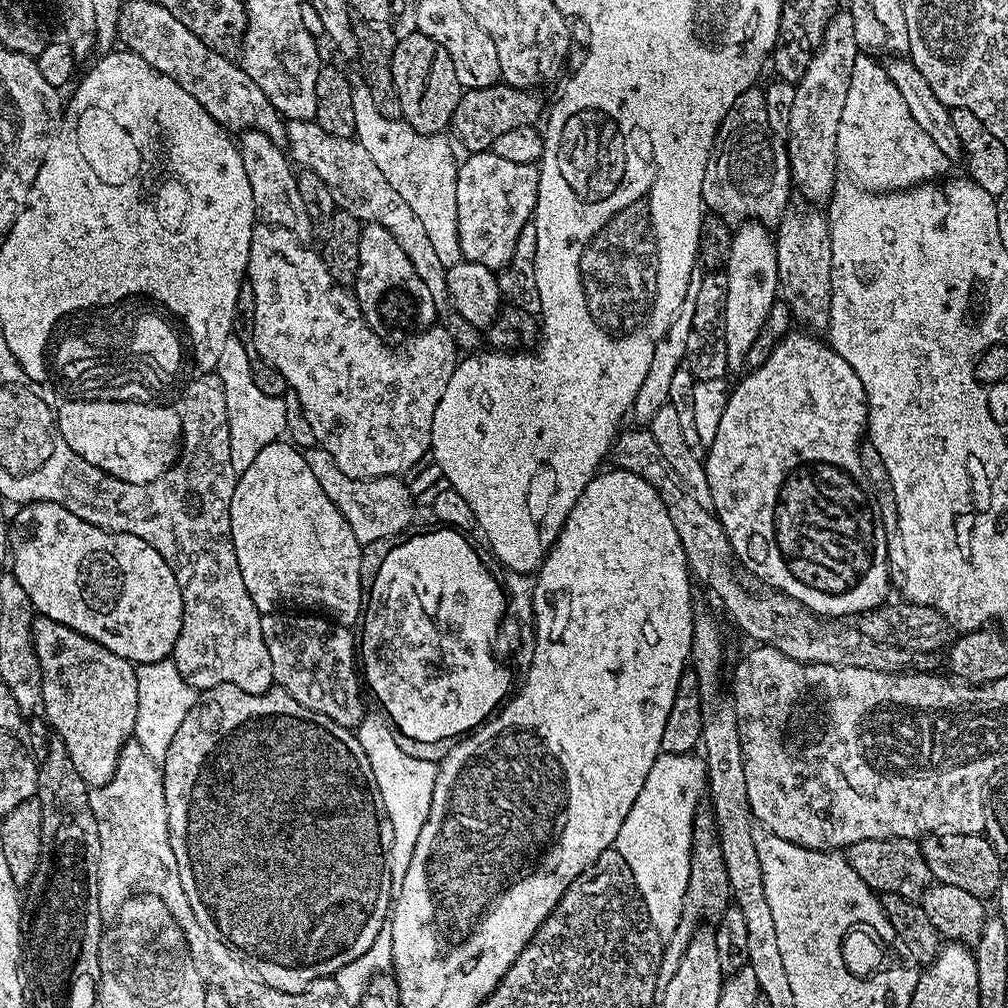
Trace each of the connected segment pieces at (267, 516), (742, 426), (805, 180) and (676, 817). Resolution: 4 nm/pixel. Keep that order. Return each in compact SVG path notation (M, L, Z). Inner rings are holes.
M278 439L270 446L265 446L258 454L258 458L254 458L254 462L250 462L250 466L246 466L246 470L237 475L234 498L230 498L230 534L232 535L234 554L238 558L238 570L242 570L242 582L246 582L246 591L249 592L250 598L254 598L254 606L262 614L292 610L295 609L292 608L295 604L305 604L308 607L305 609L323 610L337 624L352 626L360 620L363 606L363 590L360 585L362 546L358 542L358 538L354 538L354 530L350 530L350 522L346 522L346 518L342 518L338 506L334 506L334 502L330 502L330 498L326 498L326 490L322 490L322 486L318 486L318 478L314 478L310 466L306 466L303 451L294 443Z
M792 330L788 335L783 336L778 342L778 346L774 346L774 352L770 354L770 358L766 358L766 362L762 362L762 366L751 369L740 380L740 385L733 387L728 394L726 402L726 410L722 414L722 422L718 422L718 434L714 434L714 442L707 445L704 461L704 479L708 482L708 500L712 504L711 511L719 521L721 529L728 535L729 542L732 543L732 551L737 561L741 560L754 575L760 580L768 580L769 589L775 590L777 593L789 596L791 600L797 600L804 608L809 608L813 614L821 618L836 618L832 616L852 616L859 617L860 613L868 612L872 608L878 608L881 604L889 599L888 596L888 546L890 540L884 536L883 524L877 516L877 506L873 503L872 493L869 491L868 478L864 473L862 466L862 458L860 457L860 445L866 436L868 427L868 399L866 398L866 390L862 386L862 382L858 378L858 374L854 374L854 370L850 366L850 362L846 362L846 358L842 358L834 351L823 339L817 338L815 335L809 334L804 330Z
M838 10L832 15L831 22L824 27L818 47L812 53L812 61L808 63L800 83L796 85L794 106L787 108L786 147L792 182L795 191L801 192L812 206L820 206L831 200L838 187L838 122L842 122L846 90L850 90L850 74L854 70L854 58L857 54L852 13Z
M661 752L654 766L650 766L646 786L634 798L622 830L618 830L614 847L626 866L630 866L650 922L661 938L674 934L684 905L692 858L692 819L701 807L700 795L705 795L707 787L708 769L699 755Z

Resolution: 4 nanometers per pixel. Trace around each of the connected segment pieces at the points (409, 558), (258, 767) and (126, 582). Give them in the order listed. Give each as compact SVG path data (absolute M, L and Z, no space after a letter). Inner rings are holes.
M436 526L432 528L424 528L423 530L420 530L416 536L416 540L408 540L408 544L404 544L404 540L400 540L400 544L392 544L392 548L388 548L388 560L384 560L384 568L380 568L380 580L376 580L376 592L372 592L372 608L368 608L368 628L365 632L360 632L358 636L358 660L363 667L364 664L368 667L368 676L366 672L367 687L368 684L372 687L372 692L376 695L377 702L381 704L379 707L387 716L392 728L395 729L395 731L399 733L405 741L417 740L420 744L436 744L439 740L448 740L447 742L452 742L457 738L463 737L465 734L471 733L473 730L481 727L481 725L483 725L485 721L487 721L489 717L491 717L493 713L495 713L497 709L505 703L506 697L509 695L510 689L513 687L512 680L514 681L513 673L509 671L509 669L508 673L507 670L499 664L498 661L500 660L498 659L497 653L494 651L494 641L496 638L497 628L506 616L506 592L502 587L501 581L499 579L496 581L495 578L492 577L491 572L484 566L481 558L479 557L479 552L474 550L473 546L467 541L468 538L465 536L465 533L460 532L457 528L446 528L443 526Z
M219 684L203 689L197 705L191 708L185 721L178 726L174 742L168 751L166 780L167 776L168 785L163 791L168 807L170 846L174 850L174 862L178 862L178 878L182 878L182 890L190 902L192 920L200 924L202 930L206 930L206 934L213 940L220 940L240 953L245 964L262 982L266 982L274 990L304 992L315 980L335 977L336 972L346 966L346 962L362 958L362 954L366 954L366 950L374 946L378 934L385 931L386 921L394 904L394 877L388 861L390 846L394 842L394 830L390 826L390 814L386 814L378 782L374 782L370 758L366 758L366 750L362 750L353 729L338 726L338 722L310 711L285 688L273 686L259 696L246 694L246 690L233 684ZM214 742L220 744L220 748L212 752L212 764L204 768L204 780L200 780L200 762L204 760L206 748L210 748Z
M54 502L25 504L10 520L10 572L22 584L33 608L39 615L48 616L62 626L70 626L78 634L106 646L114 654L131 660L133 664L149 664L167 660L178 642L182 630L182 590L174 570L142 538L125 532L108 532L94 526L78 514L70 514L66 506Z

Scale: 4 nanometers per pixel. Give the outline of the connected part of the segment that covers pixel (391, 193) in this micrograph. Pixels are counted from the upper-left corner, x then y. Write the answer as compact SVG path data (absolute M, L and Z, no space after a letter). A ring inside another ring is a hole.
M288 120L286 152L301 169L313 171L322 178L339 211L352 215L364 224L382 226L382 230L390 233L394 242L402 246L402 254L410 258L410 266L418 270L418 278L426 282L426 287L434 298L439 323L450 334L457 349L464 354L475 353L481 347L479 344L482 344L481 329L470 326L466 318L453 310L452 303L448 301L445 266L438 262L438 254L435 253L422 222L418 222L418 214L414 214L414 210L410 210L410 206L406 206L406 202L398 198L394 186L386 182L386 174L382 174L382 170L378 170L378 165L374 163L374 158L370 158L366 146L362 146L355 138L334 138L334 134L326 134L326 130L322 130L322 126L318 126L315 120Z

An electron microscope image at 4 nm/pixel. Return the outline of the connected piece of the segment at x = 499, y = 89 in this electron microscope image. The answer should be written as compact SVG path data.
M497 82L488 88L469 88L461 95L452 115L451 135L458 144L460 139L461 146L468 148L464 150L469 153L487 152L491 149L494 138L499 138L503 132L515 130L518 126L536 124L539 121L540 111L542 116L545 108L536 94L532 90L511 88L503 82Z

